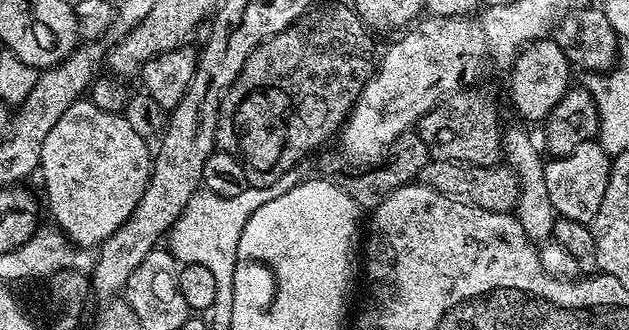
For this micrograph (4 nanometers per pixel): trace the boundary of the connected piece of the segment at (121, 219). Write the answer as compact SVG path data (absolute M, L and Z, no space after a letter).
M81 100L70 104L70 108L66 108L66 112L62 112L62 116L58 116L58 124L54 124L54 128L50 128L50 133L46 135L46 140L42 140L42 156L38 174L39 177L44 177L44 190L48 193L48 210L52 213L53 218L51 221L71 243L83 247L99 247L101 242L106 241L131 216L138 202L142 200L142 194L146 192L146 186L152 178L154 154L151 149L148 151L148 146L149 143L145 138L138 136L138 132L134 132L134 128L130 128L130 124L126 124L123 113L106 112L102 108L98 108L98 104L94 104L91 100Z

